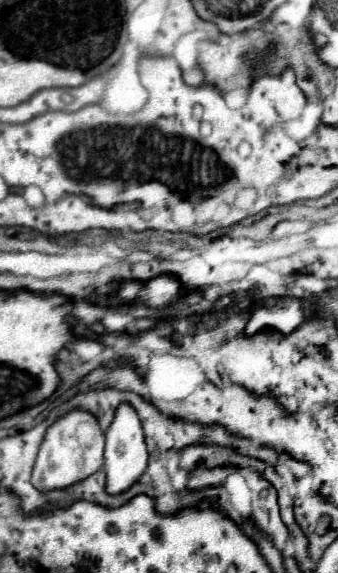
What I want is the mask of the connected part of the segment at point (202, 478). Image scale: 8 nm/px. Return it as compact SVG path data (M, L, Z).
M200 465L198 469L194 469L190 473L188 479L188 489L190 491L200 491L200 489L208 489L208 487L218 487L226 483L226 467L218 467L218 469L206 469L204 465Z

